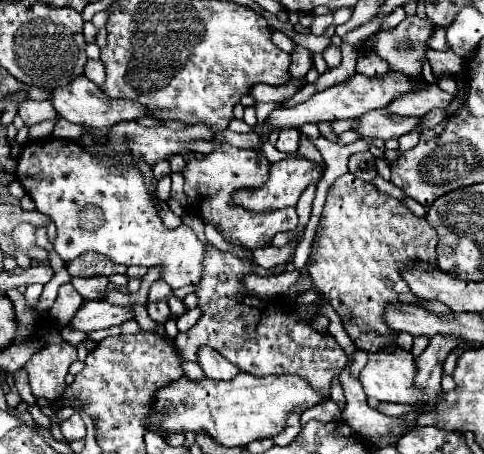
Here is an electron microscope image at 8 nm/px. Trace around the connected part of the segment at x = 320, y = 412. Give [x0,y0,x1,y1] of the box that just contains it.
[302,399,342,425]

